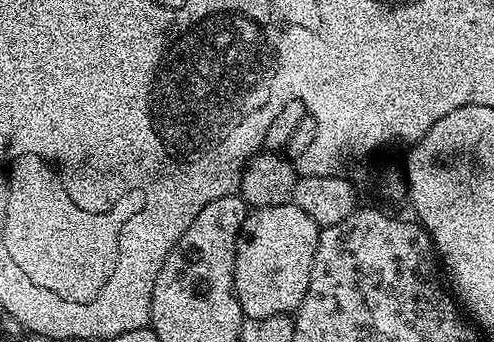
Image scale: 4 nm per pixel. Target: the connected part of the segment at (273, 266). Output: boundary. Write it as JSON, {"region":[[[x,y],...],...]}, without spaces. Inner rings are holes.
{"region":[[[290,203],[252,208],[248,212],[235,248],[235,298],[239,300],[244,318],[251,320],[252,317],[252,322],[258,323],[261,319],[269,319],[269,315],[294,314],[309,287],[309,271],[313,267],[320,228],[301,207]]]}

